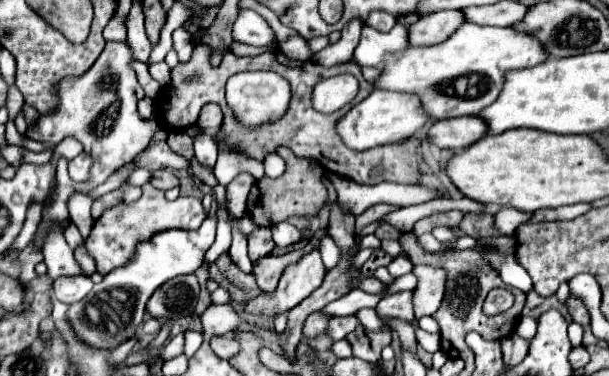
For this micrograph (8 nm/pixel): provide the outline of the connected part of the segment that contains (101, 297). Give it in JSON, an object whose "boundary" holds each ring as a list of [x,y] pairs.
{"boundary":[[[208,217],[198,231],[164,231],[154,235],[150,241],[140,243],[128,265],[110,271],[98,285],[94,285],[94,291],[90,291],[86,299],[70,305],[68,319],[78,337],[98,349],[114,349],[130,339],[142,323],[150,295],[168,279],[196,273],[215,236],[216,217]]]}

